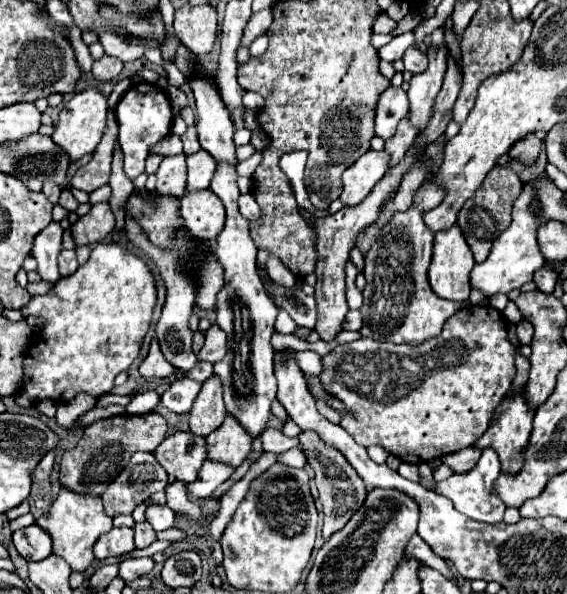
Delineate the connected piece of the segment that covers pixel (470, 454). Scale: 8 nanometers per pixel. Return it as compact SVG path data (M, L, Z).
M470 447L470 449L464 449L464 451L456 451L452 455L444 455L442 461L448 467L452 467L456 473L466 473L468 469L472 469L478 463L480 455L482 455L482 451L476 451L476 449Z

